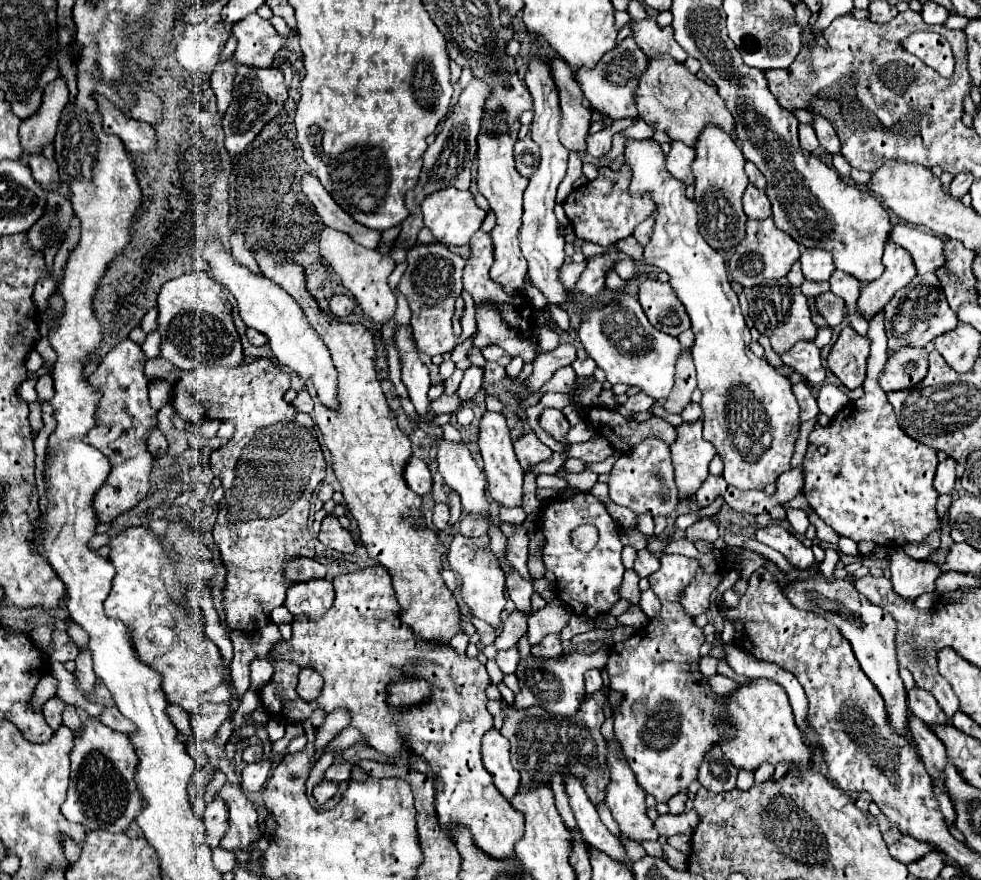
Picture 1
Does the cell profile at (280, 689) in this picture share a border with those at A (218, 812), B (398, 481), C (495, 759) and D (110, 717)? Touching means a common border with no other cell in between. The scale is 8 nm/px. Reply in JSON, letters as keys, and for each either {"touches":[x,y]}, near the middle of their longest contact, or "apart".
{"A":"apart","B":{"touches":[399,611]},"C":{"touches":[487,770]},"D":"apart"}

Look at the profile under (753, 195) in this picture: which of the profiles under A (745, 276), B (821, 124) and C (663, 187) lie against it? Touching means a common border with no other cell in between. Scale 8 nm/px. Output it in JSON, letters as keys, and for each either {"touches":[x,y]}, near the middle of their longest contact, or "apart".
{"A":{"touches":[760,219]},"B":"apart","C":"apart"}

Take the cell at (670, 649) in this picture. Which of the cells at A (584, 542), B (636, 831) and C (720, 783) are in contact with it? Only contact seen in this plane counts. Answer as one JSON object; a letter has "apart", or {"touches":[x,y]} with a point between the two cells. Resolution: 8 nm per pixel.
{"A":"apart","B":{"touches":[631,768]},"C":{"touches":[702,758]}}

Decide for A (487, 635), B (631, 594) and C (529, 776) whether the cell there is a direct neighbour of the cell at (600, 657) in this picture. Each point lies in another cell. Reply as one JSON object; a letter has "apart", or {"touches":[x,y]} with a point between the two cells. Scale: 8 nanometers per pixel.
{"A":"apart","B":"apart","C":{"touches":[548,710]}}

